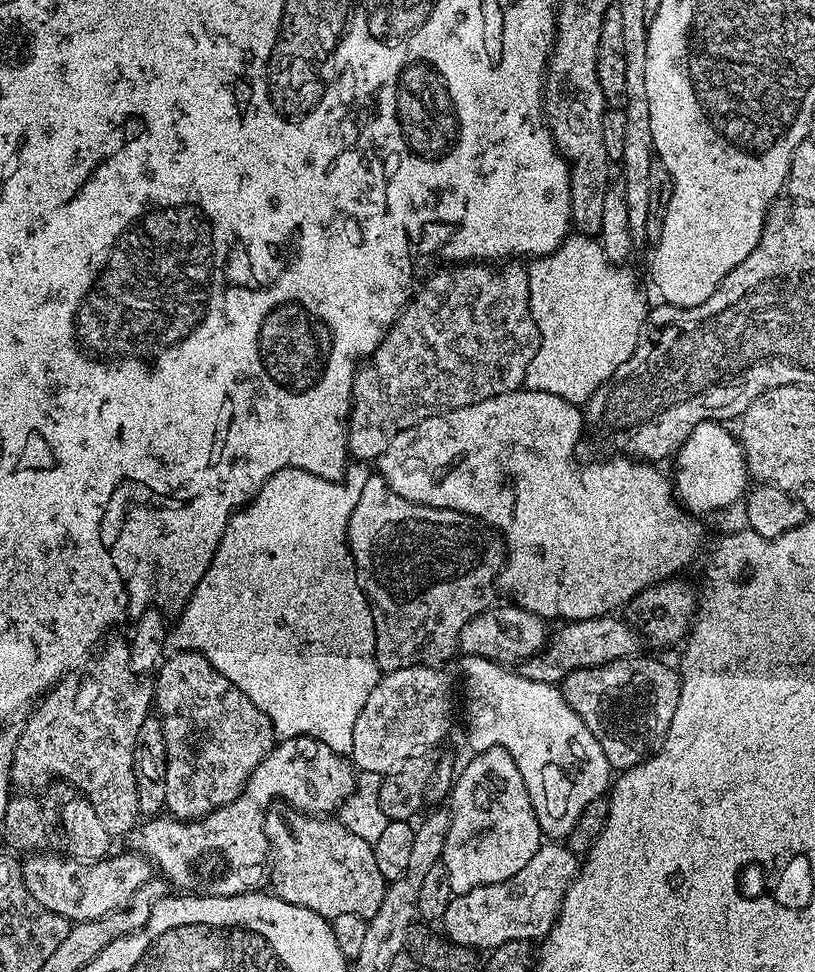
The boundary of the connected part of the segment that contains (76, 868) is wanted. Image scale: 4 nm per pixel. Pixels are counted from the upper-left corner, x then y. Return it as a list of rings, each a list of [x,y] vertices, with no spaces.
[[[41,850],[25,855],[20,869],[26,890],[30,890],[46,910],[54,910],[54,914],[70,922],[93,920],[116,908],[125,908],[134,898],[134,890],[138,890],[142,882],[153,879],[152,861],[135,850],[127,851],[117,851],[96,864],[83,864],[59,851]]]

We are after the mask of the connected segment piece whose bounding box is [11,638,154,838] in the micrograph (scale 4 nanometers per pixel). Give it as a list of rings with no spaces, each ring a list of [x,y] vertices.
[[[124,638],[111,640],[95,653],[96,665],[89,676],[65,675],[35,705],[36,712],[27,713],[28,721],[24,728],[19,729],[17,745],[14,746],[11,783],[20,790],[43,790],[53,782],[71,784],[79,795],[90,802],[90,806],[94,806],[98,819],[102,821],[102,826],[106,826],[109,834],[113,838],[120,838],[124,835],[127,837],[137,827],[142,816],[134,778],[134,741],[138,738],[142,722],[153,711],[154,684],[151,679],[130,668],[129,641]]]

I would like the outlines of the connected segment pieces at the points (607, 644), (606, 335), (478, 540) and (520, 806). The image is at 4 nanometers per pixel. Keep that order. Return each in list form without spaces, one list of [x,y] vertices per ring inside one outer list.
[[[615,615],[595,616],[585,620],[569,620],[561,623],[560,629],[549,635],[543,652],[525,660],[522,665],[522,675],[534,682],[546,682],[559,685],[574,670],[597,668],[627,656],[637,655],[641,637],[635,628],[623,618]]]
[[[569,234],[558,246],[558,250],[554,250],[548,256],[535,257],[527,265],[527,270],[528,281],[530,282],[530,310],[532,311],[534,322],[540,331],[540,345],[526,370],[523,387],[535,392],[549,392],[558,398],[566,398],[571,404],[583,405],[594,394],[594,390],[598,386],[602,386],[604,381],[611,380],[616,372],[616,368],[622,366],[622,362],[626,362],[630,358],[630,354],[634,354],[636,343],[638,342],[638,334],[642,330],[644,319],[649,314],[650,304],[644,301],[644,292],[640,289],[640,284],[636,281],[635,274],[628,269],[628,266],[612,264],[606,258],[606,254],[600,250],[599,243],[584,234]]]
[[[379,474],[369,475],[366,486],[362,486],[362,498],[358,498],[358,506],[354,506],[354,514],[350,514],[350,522],[348,523],[348,550],[352,554],[352,563],[356,569],[356,577],[360,583],[360,589],[364,591],[364,597],[368,600],[368,605],[372,607],[372,617],[374,618],[374,630],[376,631],[376,664],[380,667],[381,673],[393,672],[394,670],[402,670],[403,668],[419,668],[421,666],[444,666],[444,663],[451,658],[452,655],[457,655],[460,646],[460,631],[462,626],[466,626],[466,622],[470,622],[470,618],[474,618],[478,614],[482,614],[493,603],[492,595],[497,595],[498,592],[498,577],[501,568],[504,567],[504,542],[503,539],[497,538],[490,534],[487,527],[481,526],[477,521],[473,520],[471,516],[455,512],[449,508],[431,508],[425,504],[415,504],[406,498],[402,498],[398,494],[394,494],[394,490],[390,490],[390,486]]]
[[[485,748],[473,756],[476,757],[461,772],[459,769],[452,785],[452,808],[450,807],[446,846],[442,857],[446,874],[450,874],[450,890],[458,896],[478,886],[490,886],[494,882],[506,882],[506,878],[514,878],[514,874],[518,874],[518,870],[522,870],[526,862],[530,862],[542,843],[538,818],[534,814],[526,782],[522,782],[522,774],[518,774],[518,766],[514,766],[514,758],[510,758],[504,748]]]

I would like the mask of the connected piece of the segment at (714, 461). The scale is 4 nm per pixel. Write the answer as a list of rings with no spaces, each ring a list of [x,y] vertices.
[[[704,420],[694,426],[686,442],[674,457],[676,476],[674,491],[681,504],[693,514],[716,512],[732,503],[743,501],[750,488],[747,462],[739,439],[727,432],[723,423]]]

